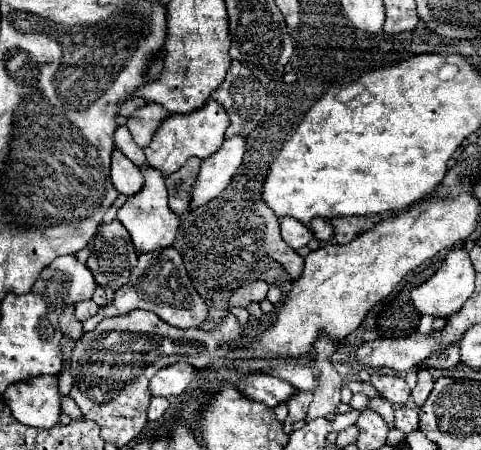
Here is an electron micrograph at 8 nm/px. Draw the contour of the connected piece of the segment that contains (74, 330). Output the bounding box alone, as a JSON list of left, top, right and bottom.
[60,305,82,341]

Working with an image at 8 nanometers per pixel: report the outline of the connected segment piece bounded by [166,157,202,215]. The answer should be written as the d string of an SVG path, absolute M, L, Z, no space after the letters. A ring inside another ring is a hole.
M192 157L184 167L180 167L180 171L166 177L166 183L172 185L172 211L176 215L182 215L182 213L188 211L190 191L192 191L192 185L194 185L196 177L198 177L200 163L202 161Z

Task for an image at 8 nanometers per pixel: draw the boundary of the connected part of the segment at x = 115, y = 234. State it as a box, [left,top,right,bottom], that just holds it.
[86,219,138,291]

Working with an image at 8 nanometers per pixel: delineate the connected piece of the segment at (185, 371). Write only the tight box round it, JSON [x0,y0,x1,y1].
[150,363,196,397]

